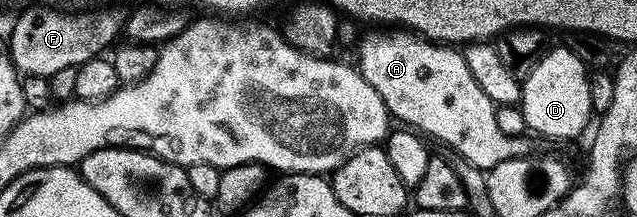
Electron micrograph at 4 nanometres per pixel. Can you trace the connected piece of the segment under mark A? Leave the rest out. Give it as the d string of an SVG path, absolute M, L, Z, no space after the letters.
M401 26L374 31L378 32L368 33L359 42L356 67L364 82L368 82L368 86L372 86L376 94L380 94L384 106L395 121L403 120L406 123L403 125L417 130L423 137L447 144L449 151L458 153L472 166L483 170L492 169L513 156L531 155L529 135L509 136L499 129L496 106L488 98L488 94L480 90L476 78L472 78L472 70L468 70L465 55L457 47L427 40L425 36L419 36Z

